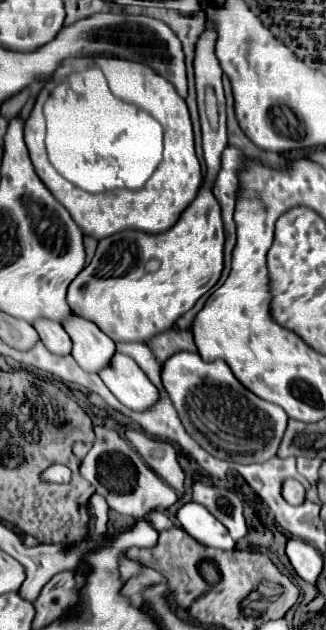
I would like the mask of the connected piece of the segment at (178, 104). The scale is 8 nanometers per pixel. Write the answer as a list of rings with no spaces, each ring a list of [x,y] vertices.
[[[96,57],[96,63],[102,69],[102,73],[106,73],[108,87],[120,101],[142,107],[144,111],[148,111],[148,115],[152,115],[156,121],[160,121],[160,125],[164,125],[164,159],[162,159],[162,163],[154,171],[152,179],[148,179],[148,183],[144,183],[144,187],[140,191],[122,189],[122,191],[104,191],[100,195],[92,195],[92,193],[86,193],[86,191],[74,187],[72,183],[68,183],[64,177],[60,177],[54,171],[54,167],[48,163],[46,147],[44,147],[46,125],[44,125],[42,105],[44,105],[50,89],[56,87],[60,83],[60,79],[64,79],[72,71],[70,65],[64,61],[58,67],[58,71],[52,75],[52,79],[40,89],[36,103],[24,125],[24,141],[26,141],[28,153],[30,153],[34,171],[44,181],[48,191],[56,197],[56,201],[68,209],[68,213],[72,215],[72,219],[76,221],[76,225],[82,229],[84,235],[92,235],[94,239],[104,239],[104,237],[114,235],[124,229],[162,233],[162,231],[170,229],[172,223],[178,221],[180,211],[184,211],[194,201],[194,197],[202,185],[202,173],[200,173],[200,163],[198,163],[196,151],[194,151],[194,135],[192,135],[188,107],[186,107],[184,99],[180,99],[180,95],[174,91],[172,83],[168,83],[168,79],[164,79],[162,75],[152,71],[152,67],[148,67],[148,65],[142,65],[136,61],[126,61],[126,59],[116,59],[116,57]]]

